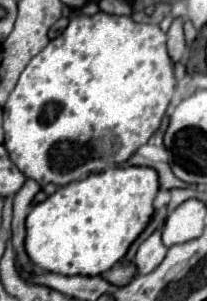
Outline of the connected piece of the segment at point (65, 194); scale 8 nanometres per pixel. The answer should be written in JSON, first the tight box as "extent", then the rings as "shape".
{"extent":[25,166,159,276],"shape":[[[117,166],[101,174],[91,174],[83,180],[71,182],[51,194],[45,202],[35,204],[27,216],[25,248],[31,262],[47,272],[65,276],[97,276],[111,270],[135,242],[135,238],[147,228],[153,216],[153,200],[159,192],[159,178],[153,168],[143,166]]]}

